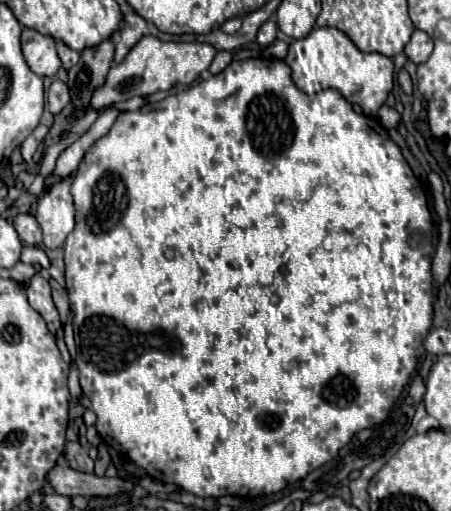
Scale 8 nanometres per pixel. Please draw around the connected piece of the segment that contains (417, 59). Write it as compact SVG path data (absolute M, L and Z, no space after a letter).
M414 31L408 45L406 45L406 49L404 49L404 53L408 55L410 61L414 61L418 65L418 63L424 63L430 57L432 49L434 49L432 37L424 31Z

